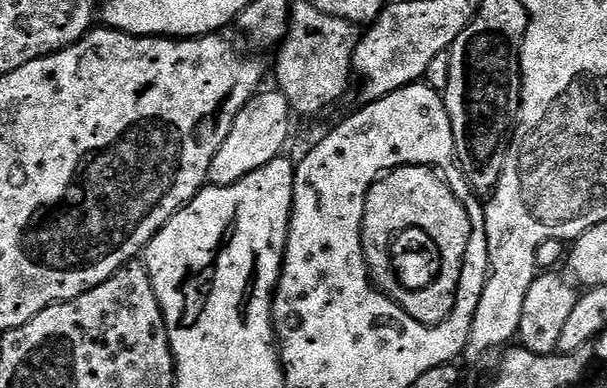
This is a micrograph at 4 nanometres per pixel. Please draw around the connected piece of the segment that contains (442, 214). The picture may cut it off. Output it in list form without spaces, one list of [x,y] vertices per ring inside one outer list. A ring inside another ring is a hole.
[[[403,165],[401,169],[387,172],[378,178],[368,191],[364,203],[364,219],[361,220],[361,245],[364,251],[365,263],[369,268],[370,280],[378,289],[390,297],[405,311],[406,316],[411,317],[421,325],[439,325],[452,315],[456,307],[456,295],[460,287],[460,275],[464,267],[464,259],[468,251],[468,239],[472,235],[472,223],[468,219],[468,211],[460,203],[457,192],[450,189],[438,177],[439,174],[433,168],[421,165]],[[419,229],[430,237],[430,241],[436,245],[438,252],[438,273],[433,281],[422,289],[409,289],[401,285],[396,272],[393,269],[392,253],[390,249],[390,237],[396,233],[409,232]]]

